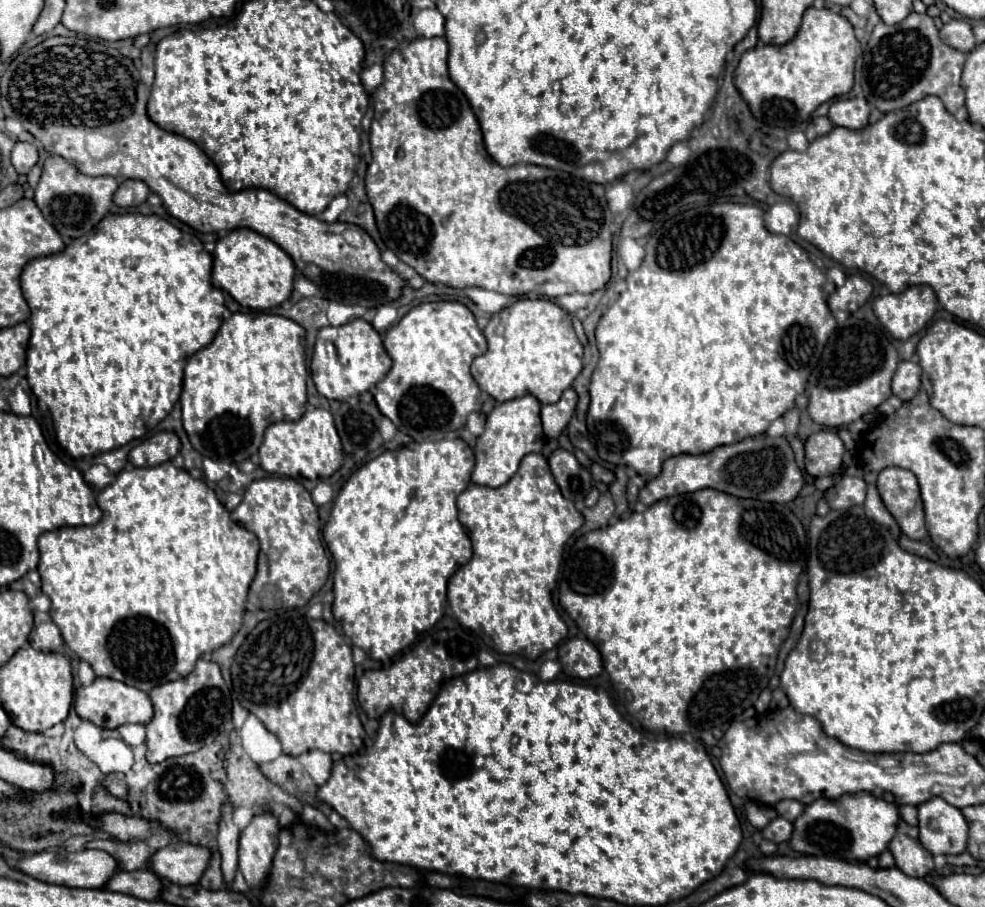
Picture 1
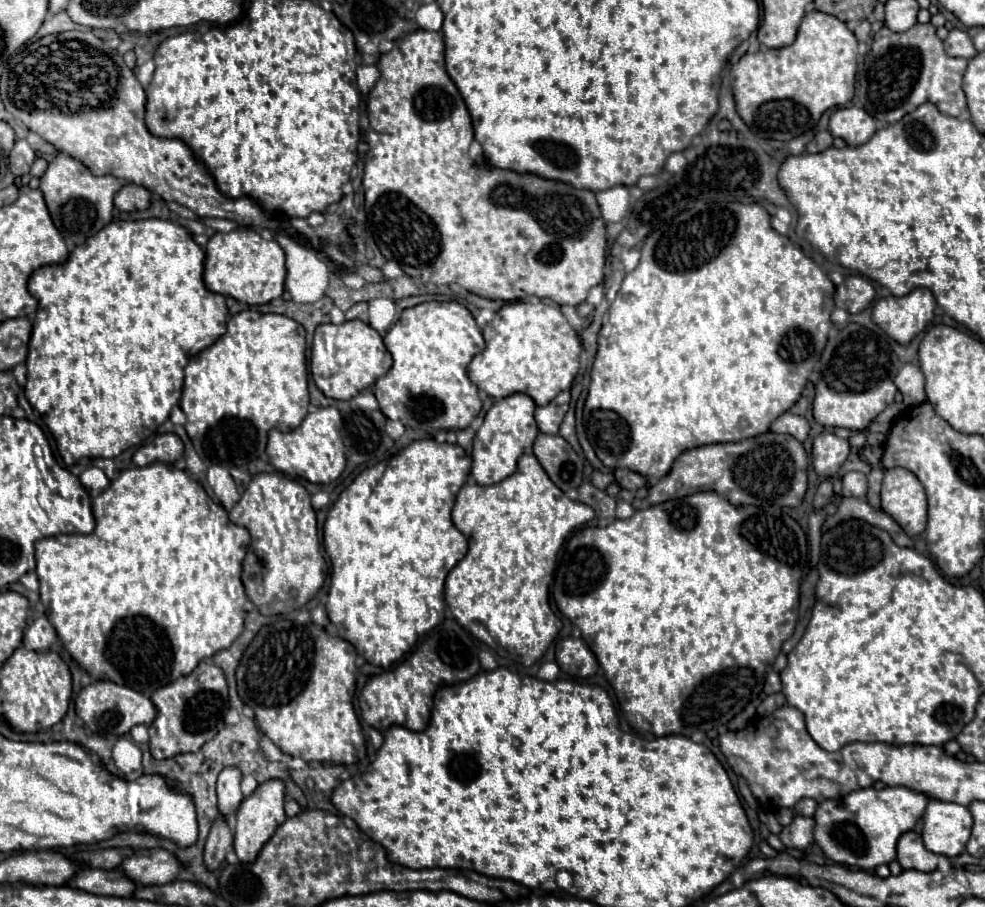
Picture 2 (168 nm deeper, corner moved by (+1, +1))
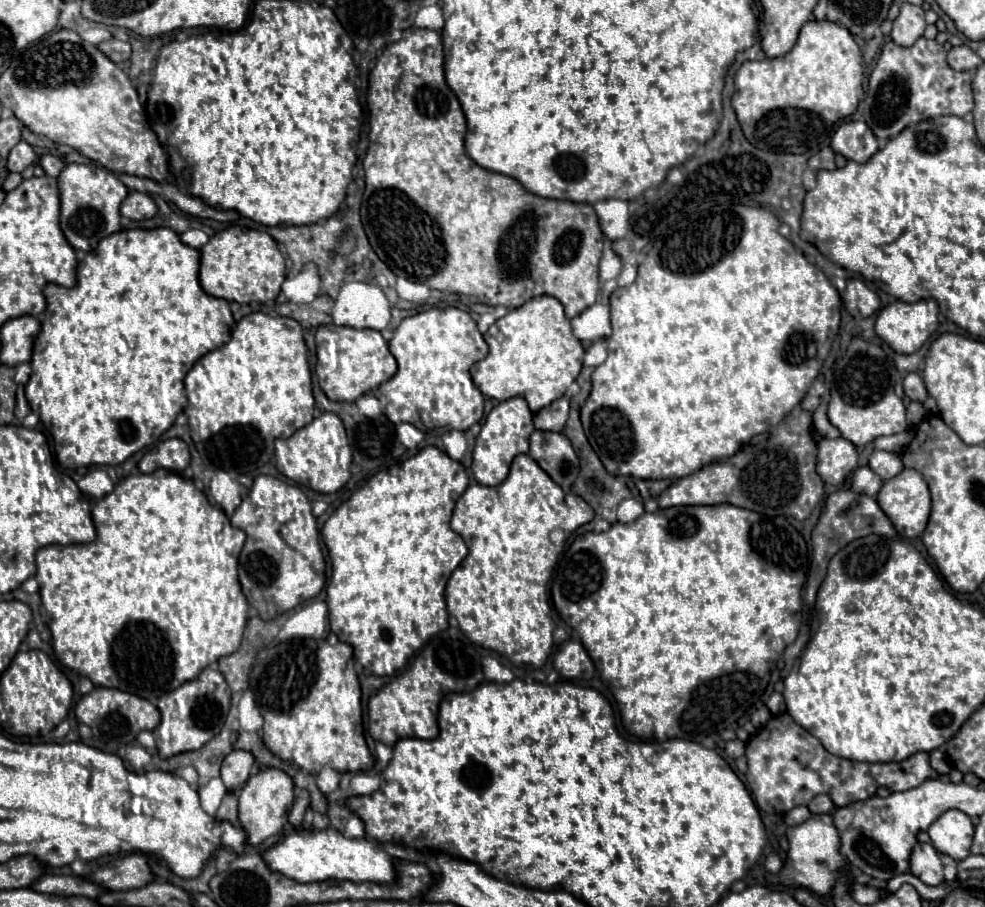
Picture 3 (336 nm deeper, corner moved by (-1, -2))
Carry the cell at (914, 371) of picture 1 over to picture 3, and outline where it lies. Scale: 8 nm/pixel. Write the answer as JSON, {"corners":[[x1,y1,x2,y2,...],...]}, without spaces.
{"corners":[[912,372,912,374,906,374,906,378,902,380,904,384,904,394,910,398,910,400,918,400,918,402,924,402,928,398,928,392,926,392,926,386,924,386,924,380,918,372]]}

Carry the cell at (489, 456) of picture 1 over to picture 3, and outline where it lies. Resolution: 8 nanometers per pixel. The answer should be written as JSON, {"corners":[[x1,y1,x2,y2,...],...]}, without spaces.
{"corners":[[510,398,500,402,498,406,492,408,492,412,486,416,482,430,476,438,474,446,474,462,472,462,472,472,474,478,484,484,484,486,498,486,504,482,504,478,510,472,510,464,518,454,528,452,528,440,530,434,534,432,532,424,532,412,526,404,524,398]]}

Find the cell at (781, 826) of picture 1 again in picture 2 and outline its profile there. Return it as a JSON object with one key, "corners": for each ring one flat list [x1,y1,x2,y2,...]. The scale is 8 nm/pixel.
{"corners":[[794,817,794,821,788,827,782,827,780,831,780,841,786,847,794,847,794,849,806,849,808,845,812,845,812,829,814,829,814,819,812,817]]}

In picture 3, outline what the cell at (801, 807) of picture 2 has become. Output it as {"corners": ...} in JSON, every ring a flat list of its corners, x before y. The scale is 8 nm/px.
{"corners":[[818,794,818,796,808,804,808,808,810,808,812,814,828,814,828,812,834,810,834,804,832,804,832,800,830,800,828,794]]}

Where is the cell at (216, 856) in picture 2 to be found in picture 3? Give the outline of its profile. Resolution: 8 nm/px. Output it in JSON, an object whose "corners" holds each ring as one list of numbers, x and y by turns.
{"corners":[[232,790,226,792,216,816,218,816,218,820,230,820,232,824,238,822,238,796,236,796,236,792,232,792]]}

